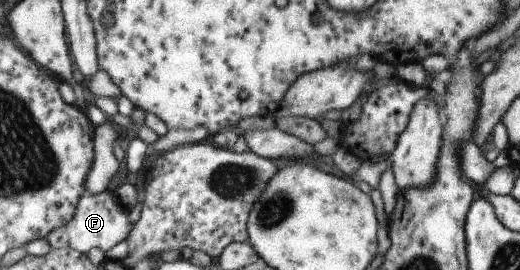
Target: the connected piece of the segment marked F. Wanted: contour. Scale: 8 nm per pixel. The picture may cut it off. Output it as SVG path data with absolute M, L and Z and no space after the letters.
M86 191L76 205L69 223L63 223L61 227L53 229L46 235L45 241L49 243L50 250L69 247L77 253L87 254L91 248L97 247L105 252L129 235L132 226L127 219L128 211L125 211L125 207L117 201L114 193L108 191L93 195Z

